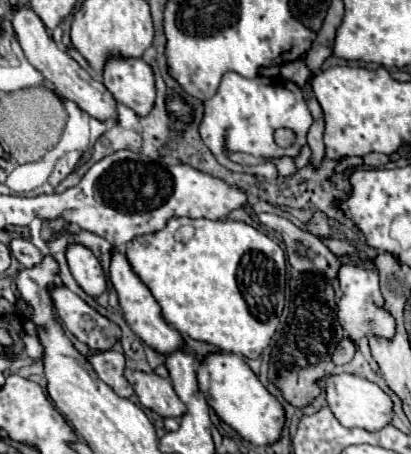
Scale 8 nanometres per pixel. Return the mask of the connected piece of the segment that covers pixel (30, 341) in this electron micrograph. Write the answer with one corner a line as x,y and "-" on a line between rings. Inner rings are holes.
24,334
24,342
26,342
26,354
32,360
44,360
44,346
36,336
28,336

